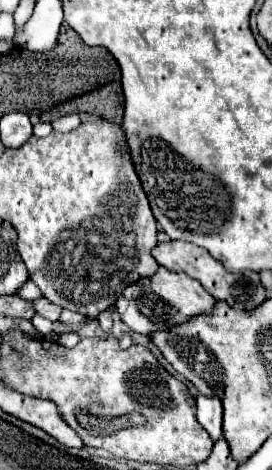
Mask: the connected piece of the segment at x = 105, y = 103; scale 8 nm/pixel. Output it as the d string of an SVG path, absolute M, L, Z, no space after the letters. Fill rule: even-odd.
M112 81L108 85L102 85L96 91L74 97L70 101L54 107L52 111L44 113L42 121L52 121L52 119L56 119L60 115L68 115L68 113L96 113L102 119L108 119L112 123L120 123L122 113L124 113L122 85L118 81Z

